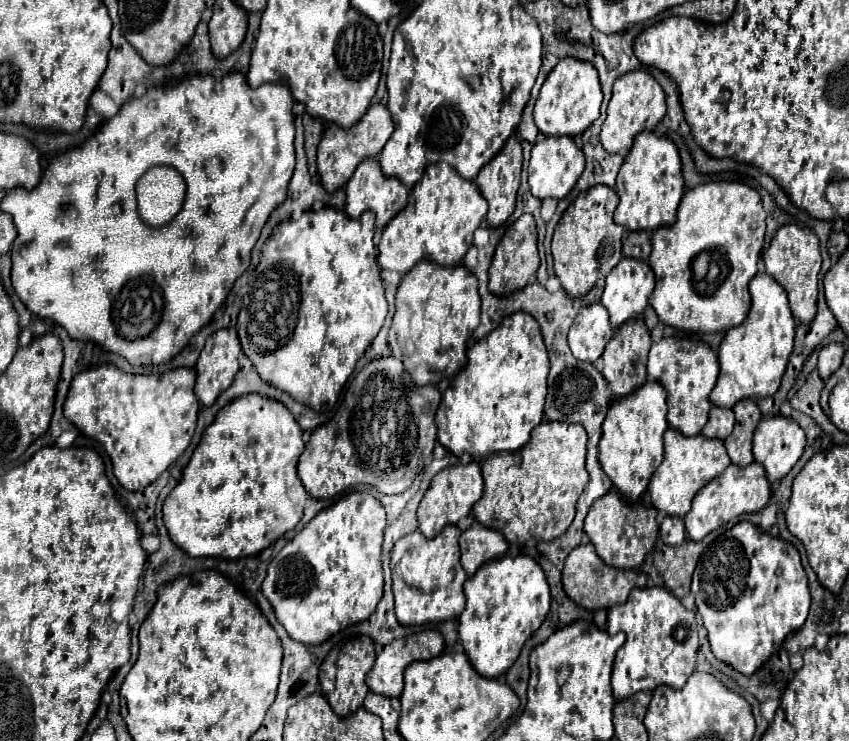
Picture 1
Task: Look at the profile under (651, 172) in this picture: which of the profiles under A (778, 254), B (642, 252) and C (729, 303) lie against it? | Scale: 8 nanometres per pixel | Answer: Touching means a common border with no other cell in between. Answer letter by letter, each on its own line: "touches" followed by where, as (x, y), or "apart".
A: apart
B: touches (638, 230)
C: touches (676, 214)

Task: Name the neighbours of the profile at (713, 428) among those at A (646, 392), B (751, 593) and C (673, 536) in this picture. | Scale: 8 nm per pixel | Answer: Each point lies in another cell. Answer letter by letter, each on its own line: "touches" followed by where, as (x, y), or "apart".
A: apart
B: apart
C: apart

